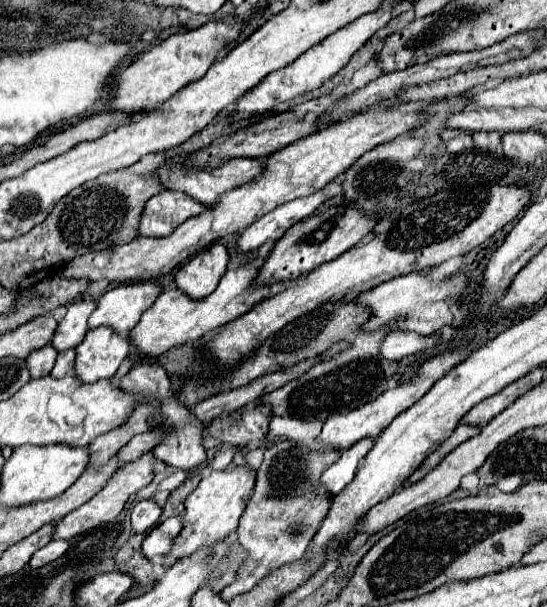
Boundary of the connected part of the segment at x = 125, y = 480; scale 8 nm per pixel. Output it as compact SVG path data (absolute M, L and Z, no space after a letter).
M149 450L149 452L145 452L141 458L129 462L127 466L123 466L119 472L115 472L115 476L107 482L107 486L105 486L101 492L97 492L89 502L85 502L83 506L79 506L77 510L73 510L71 514L67 514L67 516L59 522L59 526L55 528L53 538L55 538L55 540L71 540L73 536L77 536L77 534L81 534L81 532L91 530L91 526L97 528L97 526L101 526L101 524L113 522L113 520L121 514L121 510L125 508L129 496L135 494L137 490L141 490L143 486L147 486L147 484L153 480L153 464L155 464L155 454L153 454L153 450Z

